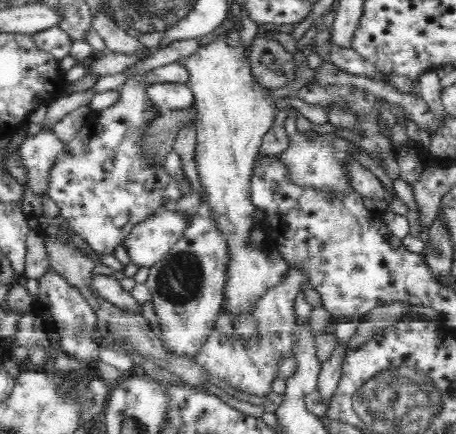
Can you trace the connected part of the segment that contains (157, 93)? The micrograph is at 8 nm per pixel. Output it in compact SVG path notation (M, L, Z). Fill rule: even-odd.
M151 83L146 88L147 96L161 114L175 110L189 110L195 106L194 92L189 83Z

